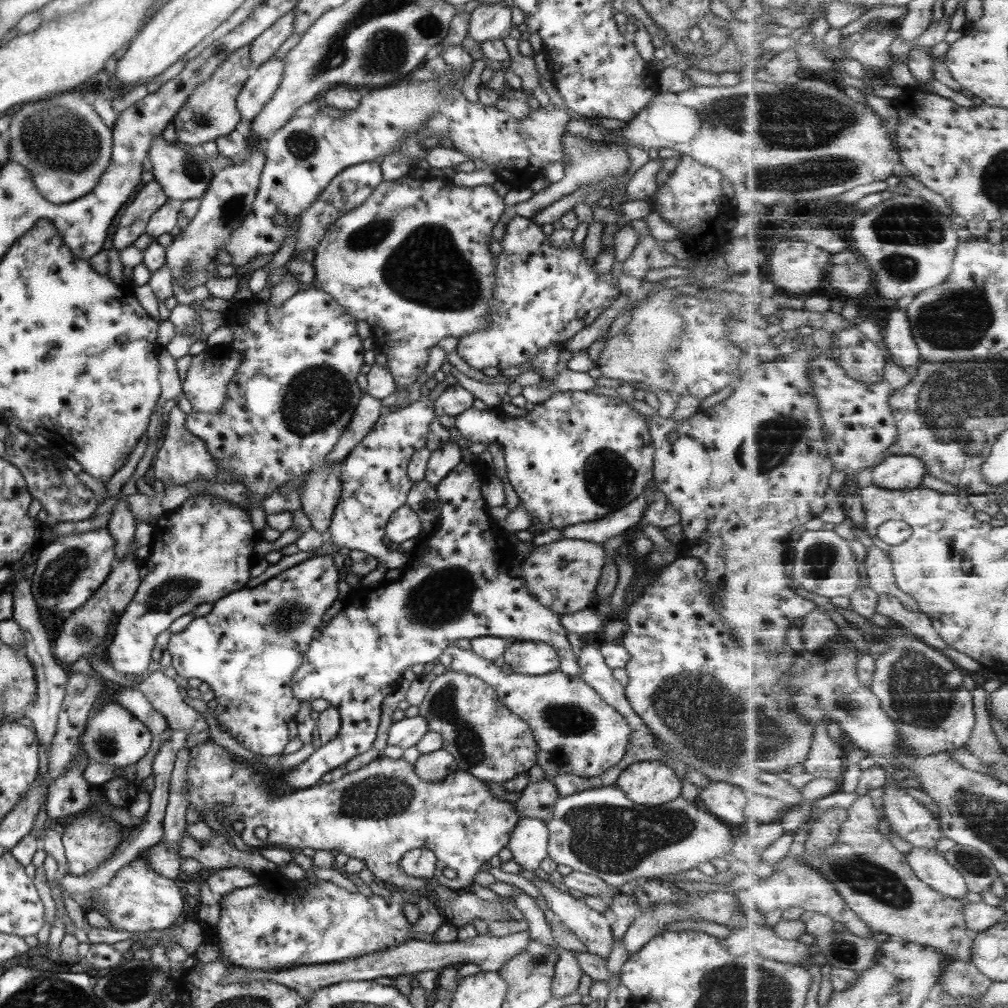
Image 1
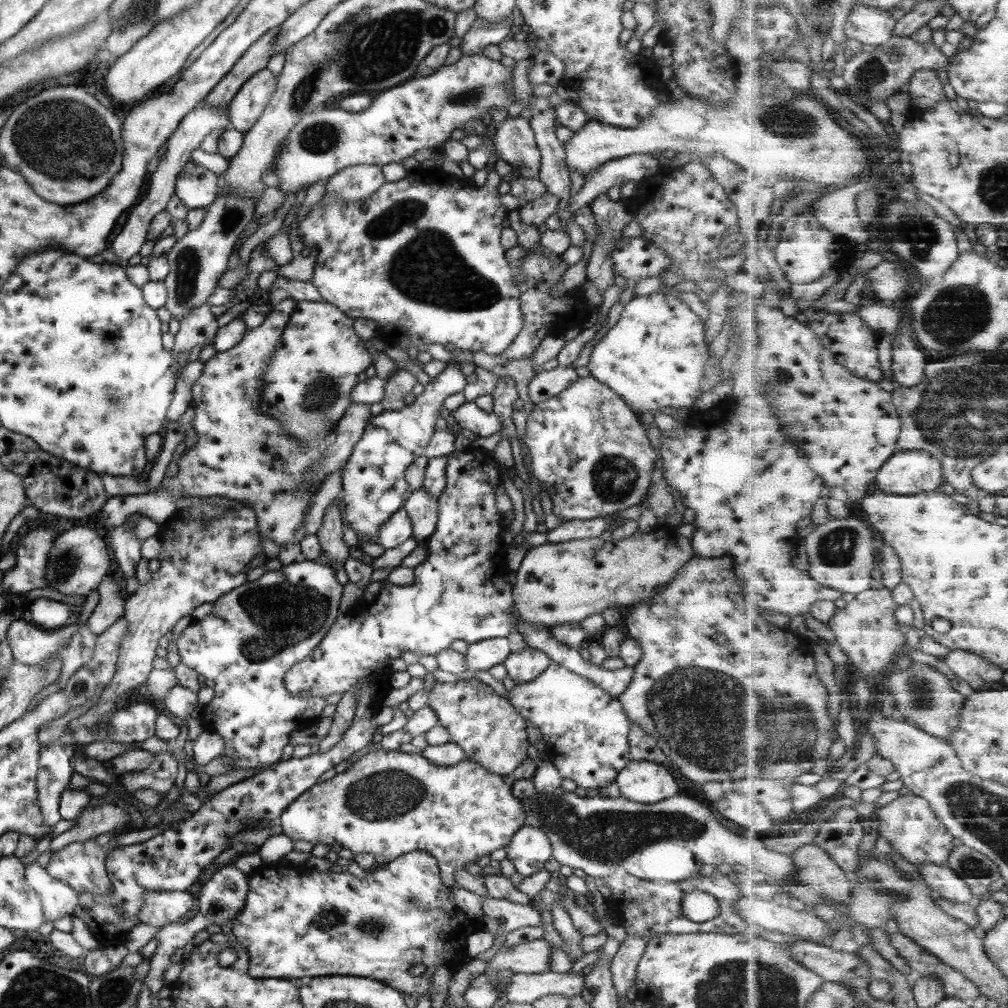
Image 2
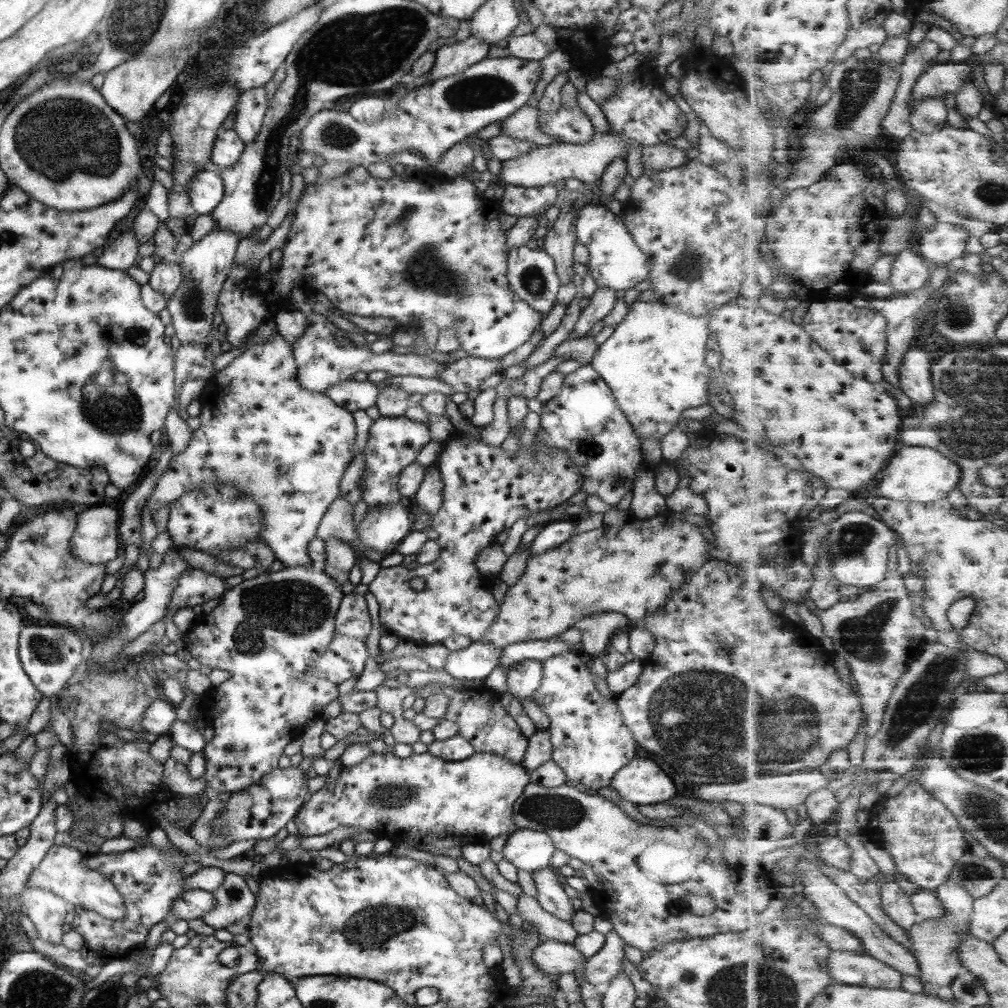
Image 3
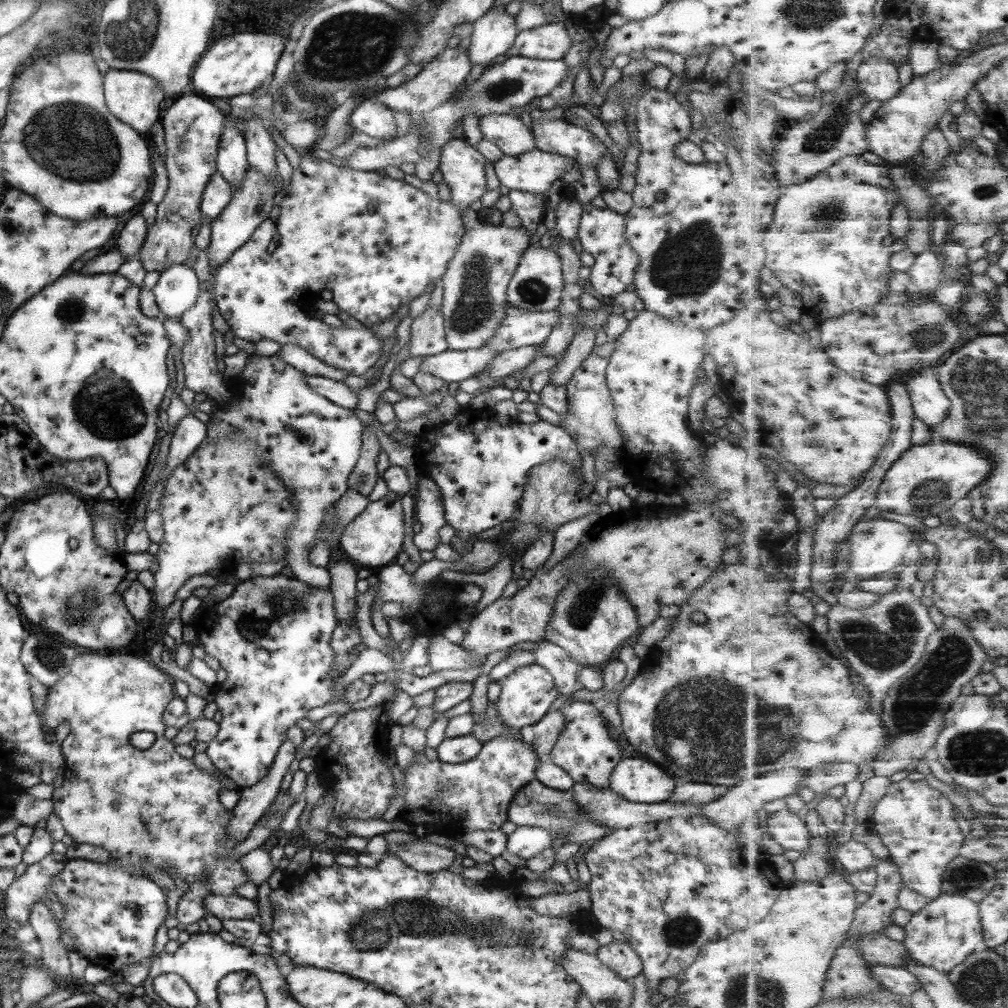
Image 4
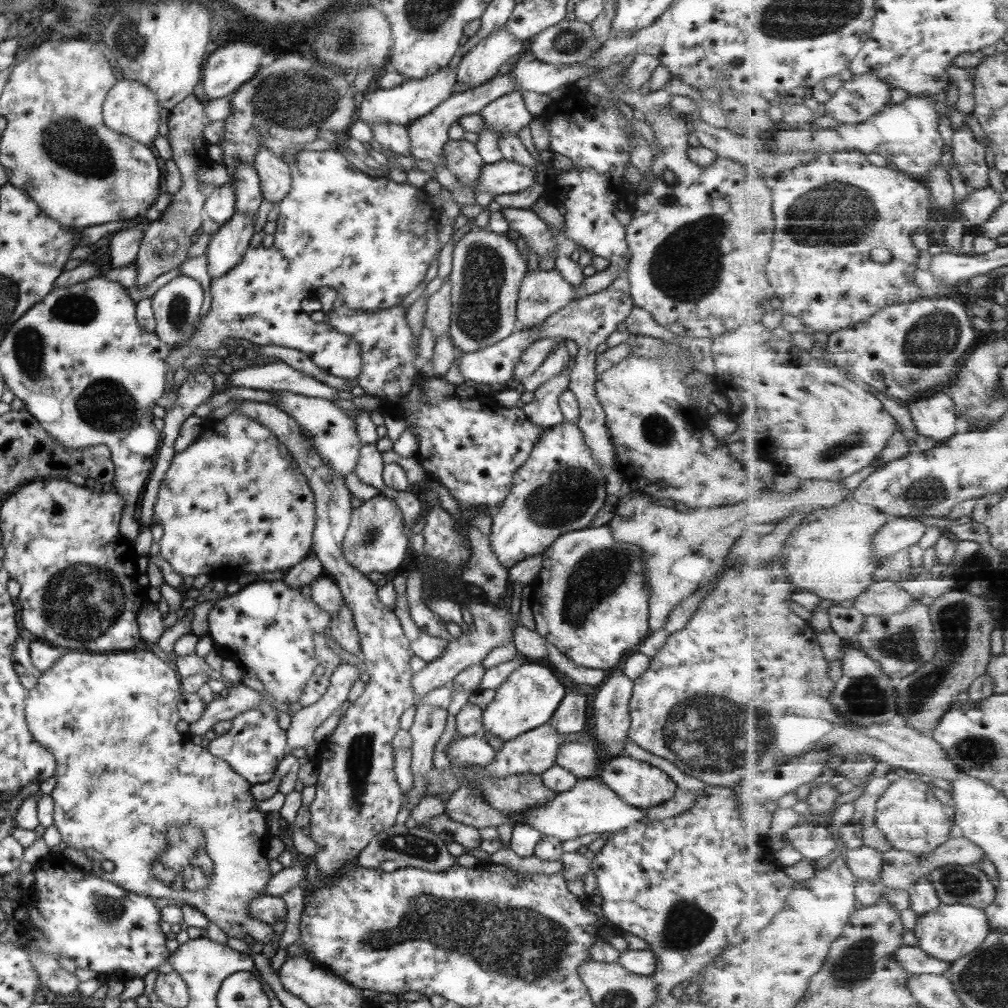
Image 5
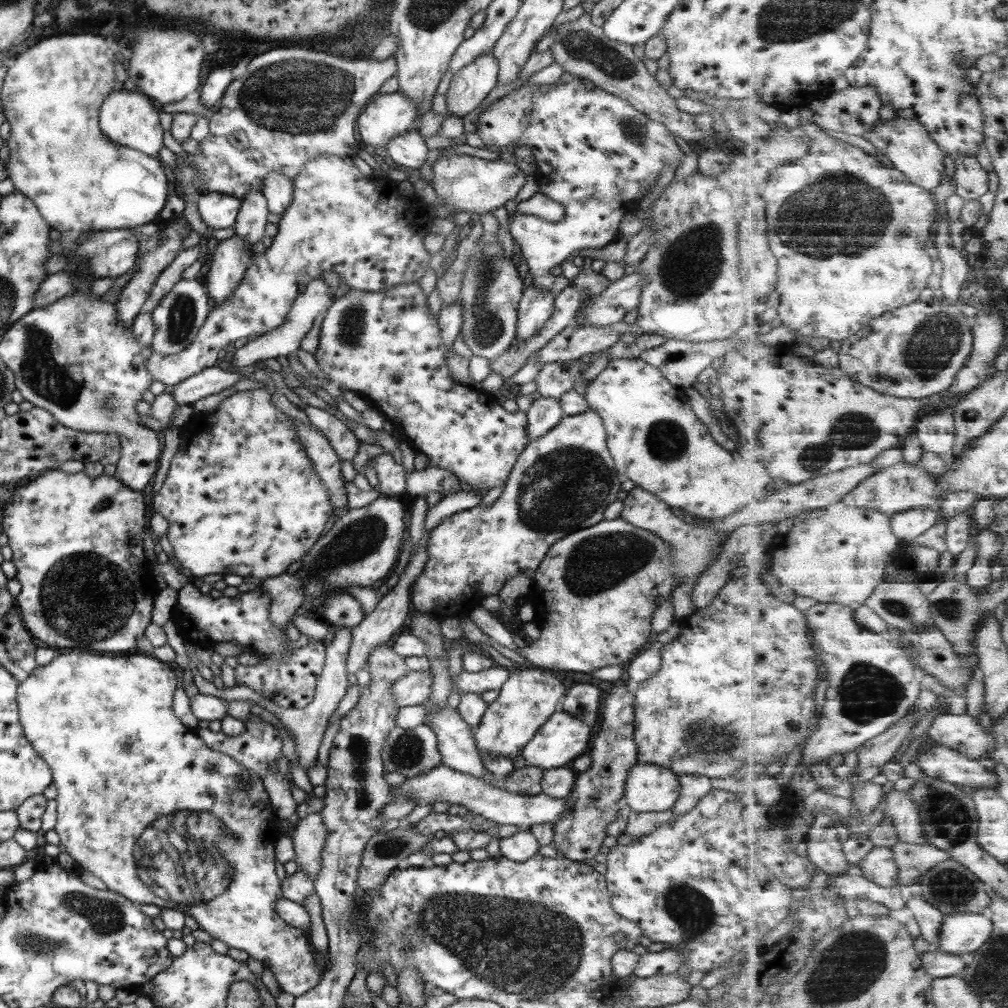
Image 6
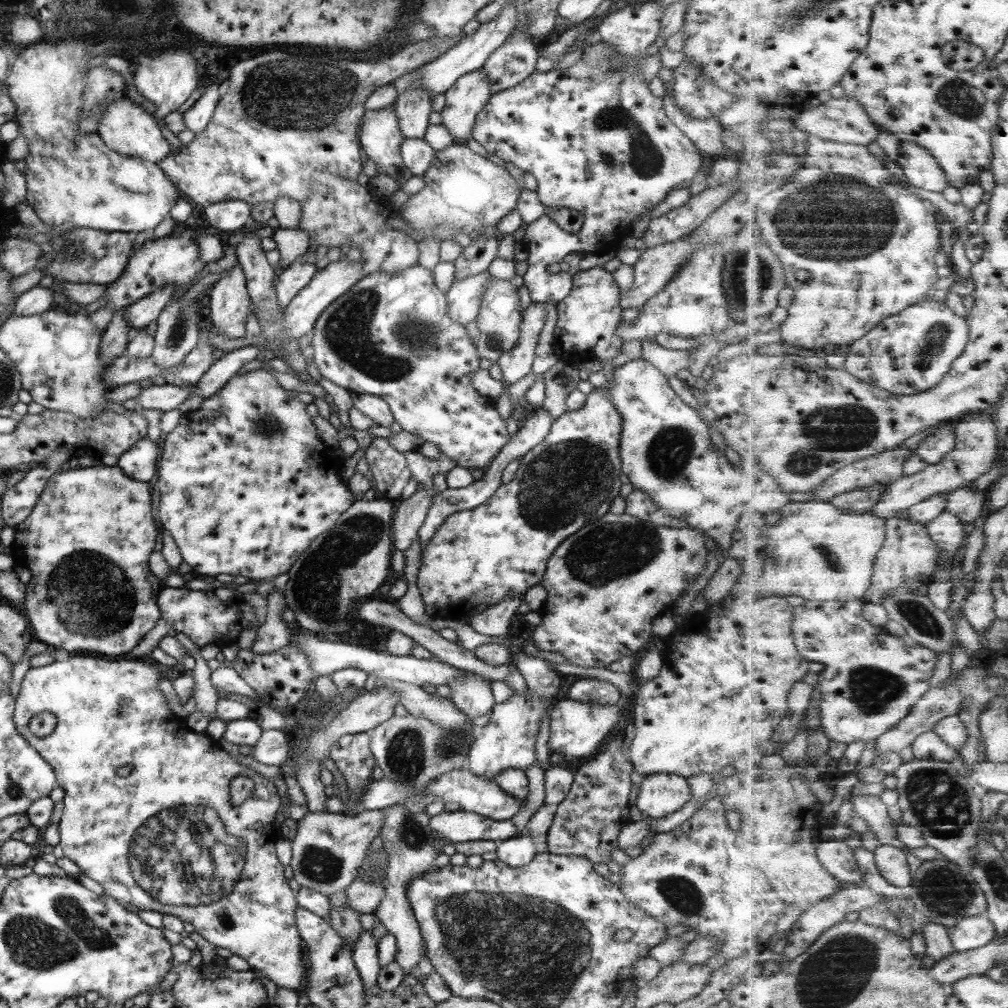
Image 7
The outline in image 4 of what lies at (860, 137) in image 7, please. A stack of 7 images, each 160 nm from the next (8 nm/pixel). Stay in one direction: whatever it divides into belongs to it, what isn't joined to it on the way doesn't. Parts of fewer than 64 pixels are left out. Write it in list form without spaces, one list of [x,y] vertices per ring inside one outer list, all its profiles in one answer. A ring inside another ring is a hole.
[[[885,57],[864,60],[854,78],[854,82],[857,81],[860,86],[859,96],[865,102],[881,101],[883,104],[896,98],[902,89],[897,67]]]

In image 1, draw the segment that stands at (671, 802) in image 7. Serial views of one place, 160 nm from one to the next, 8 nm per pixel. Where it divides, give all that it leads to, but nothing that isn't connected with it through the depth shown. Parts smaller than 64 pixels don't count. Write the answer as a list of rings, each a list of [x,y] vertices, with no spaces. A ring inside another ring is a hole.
[[[648,760],[626,766],[615,786],[631,802],[658,807],[680,796],[682,782],[663,761]]]

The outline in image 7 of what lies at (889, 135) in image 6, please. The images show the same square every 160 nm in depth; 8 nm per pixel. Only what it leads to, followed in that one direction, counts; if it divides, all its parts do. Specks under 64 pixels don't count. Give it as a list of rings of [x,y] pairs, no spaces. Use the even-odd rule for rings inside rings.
[[[909,141],[899,145],[896,163],[903,168],[909,184],[940,193],[948,189],[948,174],[929,150]]]

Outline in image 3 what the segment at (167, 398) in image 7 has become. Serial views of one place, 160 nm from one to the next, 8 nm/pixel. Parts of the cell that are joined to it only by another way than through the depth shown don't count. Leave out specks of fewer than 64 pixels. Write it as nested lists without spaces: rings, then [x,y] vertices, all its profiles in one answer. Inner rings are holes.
[[[345,380],[335,386],[328,386],[325,394],[337,406],[350,413],[375,405],[377,395],[377,385],[367,380],[360,382]]]

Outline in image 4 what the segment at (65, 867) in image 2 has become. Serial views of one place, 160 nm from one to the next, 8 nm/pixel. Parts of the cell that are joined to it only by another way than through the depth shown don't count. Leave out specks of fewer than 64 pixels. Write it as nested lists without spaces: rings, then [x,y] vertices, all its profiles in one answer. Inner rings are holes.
[[[51,851],[39,862],[26,866],[23,874],[13,879],[3,891],[4,913],[8,921],[19,923],[19,927],[28,923],[31,905],[46,897],[45,892],[52,891],[52,878],[63,870],[67,861],[64,854]]]

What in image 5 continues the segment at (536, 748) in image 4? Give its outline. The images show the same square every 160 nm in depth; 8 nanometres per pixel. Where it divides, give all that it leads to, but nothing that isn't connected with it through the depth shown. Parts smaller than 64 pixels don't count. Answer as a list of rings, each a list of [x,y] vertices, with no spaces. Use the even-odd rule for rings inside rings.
[[[567,690],[559,706],[555,708],[548,724],[555,729],[555,733],[562,739],[568,734],[579,733],[585,726],[586,694]]]

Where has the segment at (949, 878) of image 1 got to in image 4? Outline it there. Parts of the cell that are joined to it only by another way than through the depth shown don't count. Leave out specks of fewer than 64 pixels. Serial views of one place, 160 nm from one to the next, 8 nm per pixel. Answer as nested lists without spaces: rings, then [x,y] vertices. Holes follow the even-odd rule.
[[[941,893],[939,898],[930,900],[925,908],[913,915],[907,927],[905,945],[913,959],[943,973],[951,973],[969,956],[985,951],[984,924],[981,921],[980,904],[966,896],[953,896]]]

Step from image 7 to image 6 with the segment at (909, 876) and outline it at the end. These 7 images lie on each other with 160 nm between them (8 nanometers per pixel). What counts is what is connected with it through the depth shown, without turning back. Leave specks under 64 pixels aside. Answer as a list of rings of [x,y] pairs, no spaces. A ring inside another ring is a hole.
[[[873,847],[860,862],[857,870],[865,878],[884,887],[898,887],[900,884],[900,867],[892,847]]]

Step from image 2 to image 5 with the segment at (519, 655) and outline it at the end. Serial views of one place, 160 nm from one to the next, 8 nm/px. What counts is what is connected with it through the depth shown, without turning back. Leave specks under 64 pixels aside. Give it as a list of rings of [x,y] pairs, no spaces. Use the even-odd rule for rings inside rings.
[[[522,663],[495,689],[491,702],[482,710],[481,730],[503,741],[517,738],[546,724],[566,692],[550,666]]]

